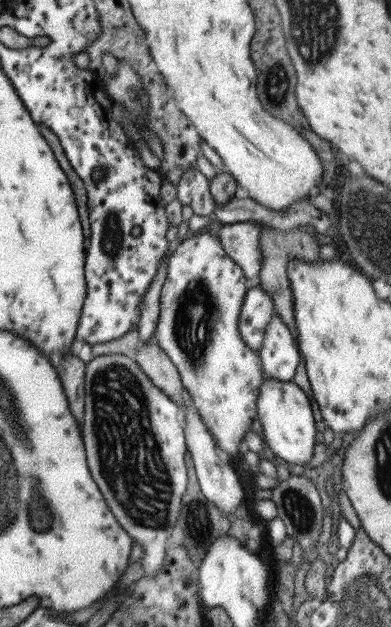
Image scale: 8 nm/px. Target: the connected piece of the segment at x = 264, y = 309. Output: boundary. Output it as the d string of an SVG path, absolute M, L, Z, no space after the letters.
M260 285L246 292L238 320L241 338L249 348L258 350L264 339L264 330L274 310L273 297Z

